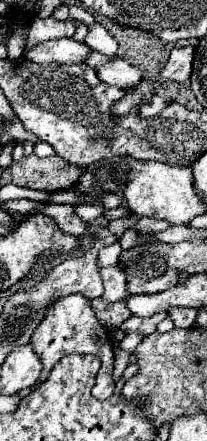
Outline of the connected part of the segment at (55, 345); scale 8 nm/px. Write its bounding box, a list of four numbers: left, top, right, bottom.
[31,295,115,399]

